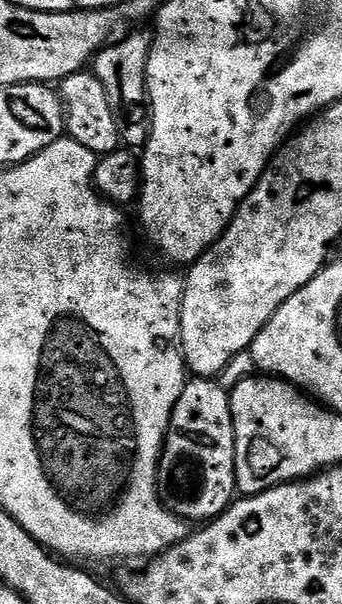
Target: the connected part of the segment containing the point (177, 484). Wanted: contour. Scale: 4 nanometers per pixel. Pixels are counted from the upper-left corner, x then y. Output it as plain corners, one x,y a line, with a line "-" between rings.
215,378
188,379
181,398
177,398
177,406
167,427
167,437
163,439
163,453
159,456
159,497
174,516
188,522
210,522
231,507
236,496
235,427
228,389
221,387

